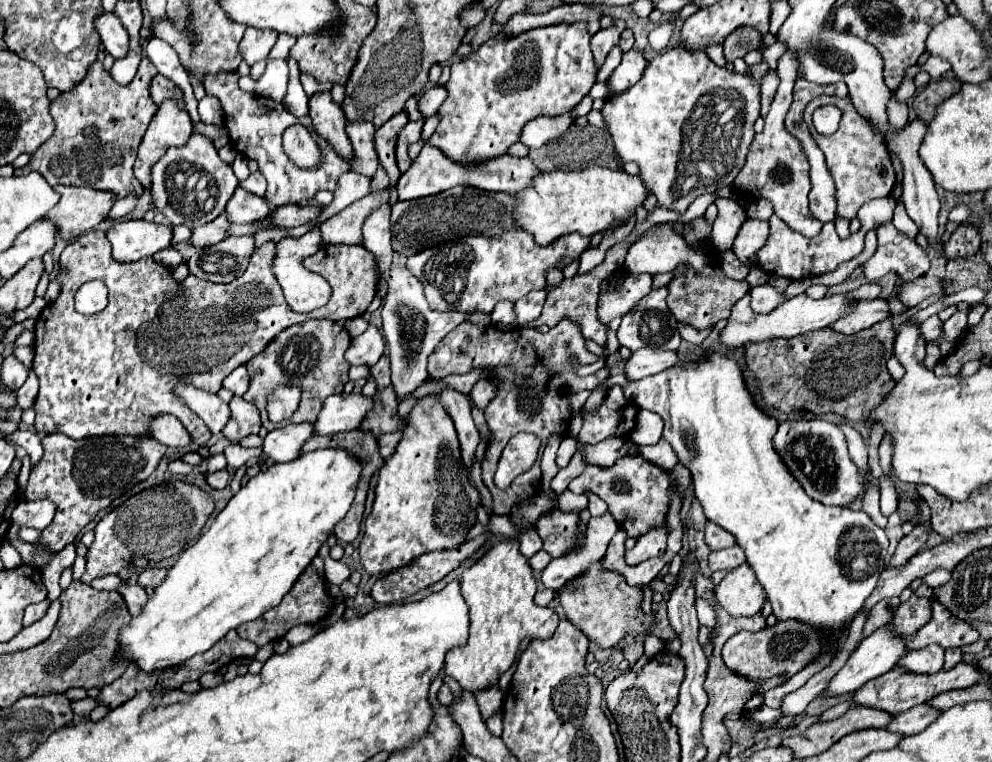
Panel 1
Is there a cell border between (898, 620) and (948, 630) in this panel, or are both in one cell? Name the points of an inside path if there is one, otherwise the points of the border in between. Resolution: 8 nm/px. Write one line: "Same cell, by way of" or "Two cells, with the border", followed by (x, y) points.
Two cells, with the border (908, 638), (912, 638), (912, 636), (915, 635), (915, 633), (919, 631), (921, 627), (924, 627), (927, 623), (929, 623), (932, 617), (933, 602)

